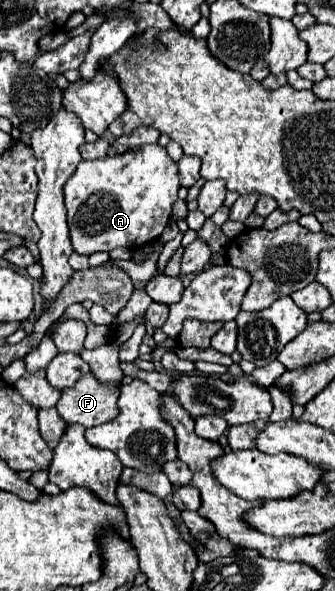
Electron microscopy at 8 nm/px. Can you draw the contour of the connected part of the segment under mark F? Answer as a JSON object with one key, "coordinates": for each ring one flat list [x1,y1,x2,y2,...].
{"coordinates":[[84,374,72,388,62,390,56,404,66,424,92,428,118,416,118,388,100,384,92,374]]}

